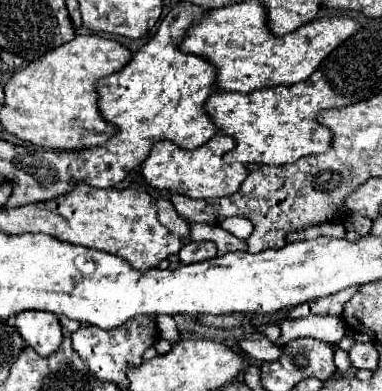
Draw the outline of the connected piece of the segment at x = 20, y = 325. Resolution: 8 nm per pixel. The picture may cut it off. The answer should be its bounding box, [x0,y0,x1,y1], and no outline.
[16,312,62,356]

